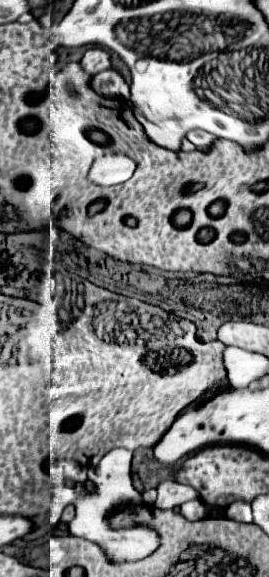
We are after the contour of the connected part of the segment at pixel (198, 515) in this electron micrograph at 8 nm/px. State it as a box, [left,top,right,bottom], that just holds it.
[180,499,209,520]

